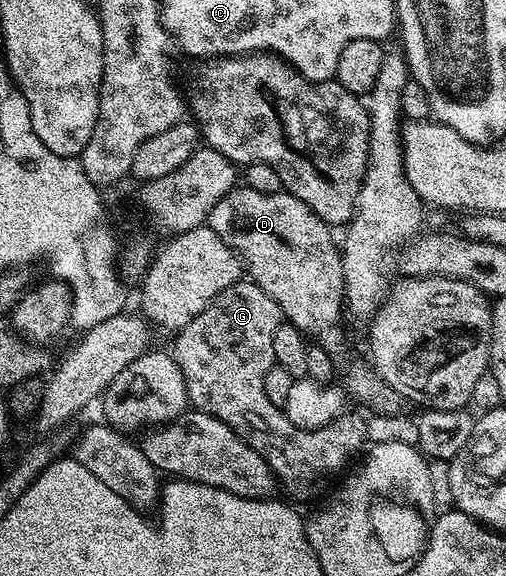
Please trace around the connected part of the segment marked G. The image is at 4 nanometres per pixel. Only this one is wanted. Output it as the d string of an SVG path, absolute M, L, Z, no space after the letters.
M239 281L225 289L188 325L175 332L176 344L170 348L170 354L176 360L178 369L182 369L182 381L186 381L189 404L195 410L234 429L234 433L238 433L238 437L266 461L266 465L279 480L279 490L285 491L289 500L297 499L292 500L297 504L308 503L311 499L319 500L337 482L341 472L361 454L362 448L369 442L368 427L362 416L345 413L318 429L307 431L291 423L284 414L284 408L276 407L274 401L266 397L266 373L270 373L276 361L274 329L278 329L281 321L278 305L258 284Z

